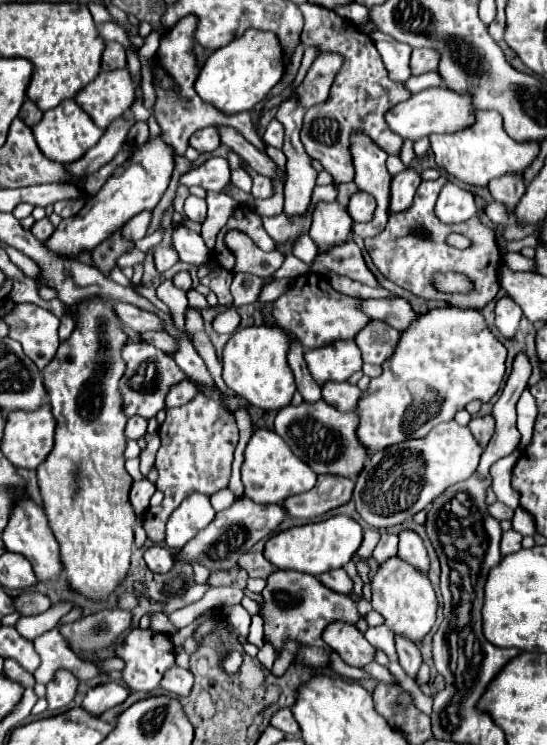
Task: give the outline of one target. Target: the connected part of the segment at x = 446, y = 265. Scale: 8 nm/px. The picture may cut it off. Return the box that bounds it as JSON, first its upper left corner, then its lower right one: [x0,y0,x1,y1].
[365,177,501,309]

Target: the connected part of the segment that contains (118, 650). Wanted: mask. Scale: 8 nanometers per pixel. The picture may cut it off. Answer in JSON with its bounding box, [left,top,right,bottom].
[115,629,175,691]

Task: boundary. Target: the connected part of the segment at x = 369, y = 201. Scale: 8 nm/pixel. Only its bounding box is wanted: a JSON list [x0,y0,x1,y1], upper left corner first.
[347,191,375,221]

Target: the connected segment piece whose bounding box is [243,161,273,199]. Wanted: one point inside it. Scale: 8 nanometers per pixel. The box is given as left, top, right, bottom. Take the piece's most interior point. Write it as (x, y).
(262, 187)

